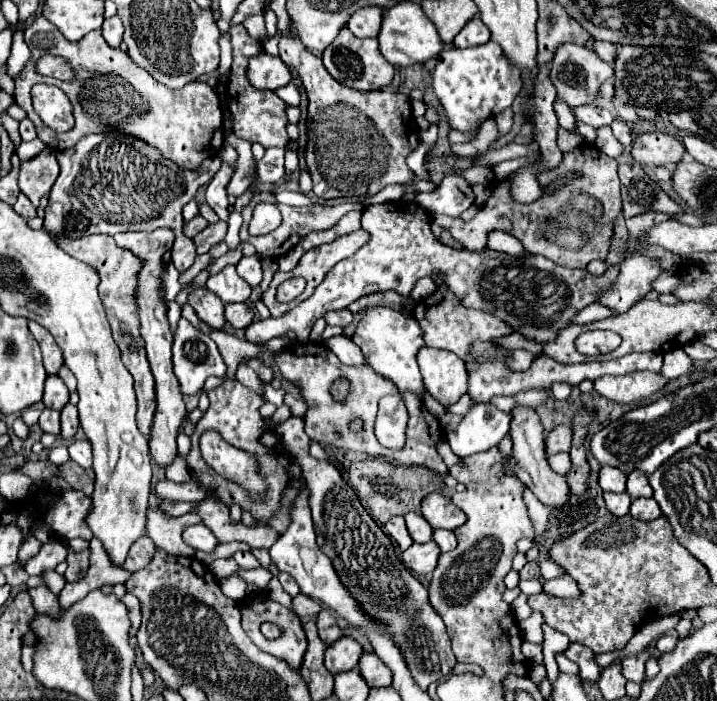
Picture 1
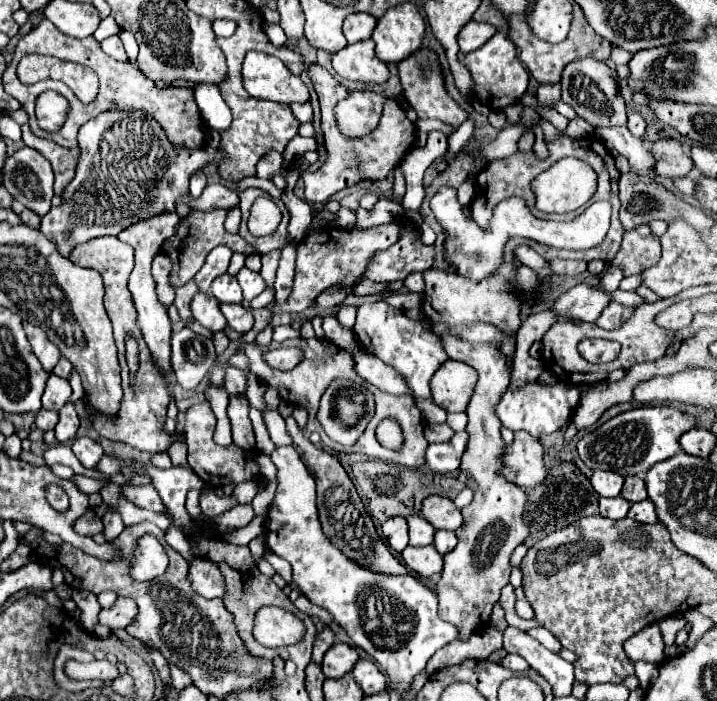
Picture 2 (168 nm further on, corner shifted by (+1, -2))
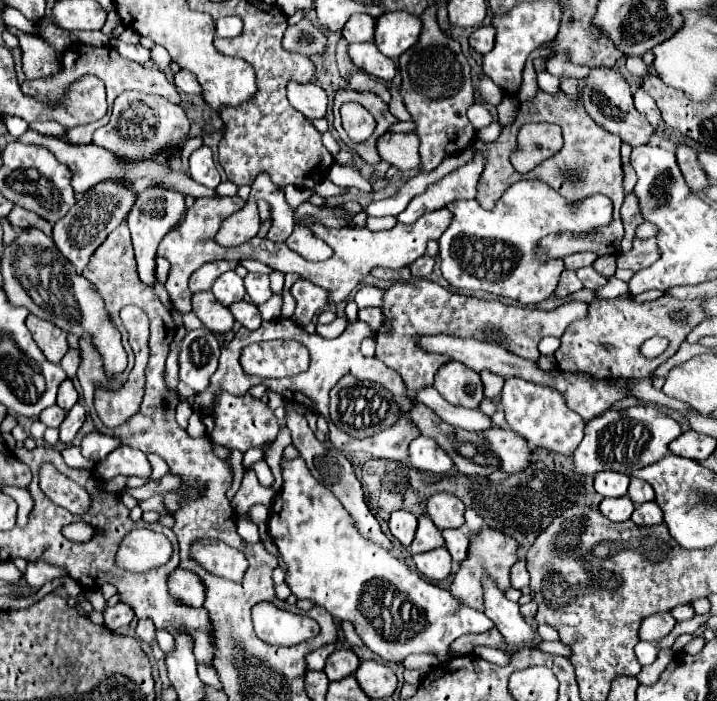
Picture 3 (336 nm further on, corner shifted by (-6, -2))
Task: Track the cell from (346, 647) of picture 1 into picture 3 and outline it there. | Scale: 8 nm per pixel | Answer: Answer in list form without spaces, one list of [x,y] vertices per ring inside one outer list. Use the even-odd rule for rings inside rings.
[[[335,649],[327,657],[325,673],[327,673],[329,681],[339,681],[339,679],[345,679],[345,677],[353,675],[357,667],[359,667],[359,659],[357,659],[357,655],[353,651],[349,651],[349,649]]]

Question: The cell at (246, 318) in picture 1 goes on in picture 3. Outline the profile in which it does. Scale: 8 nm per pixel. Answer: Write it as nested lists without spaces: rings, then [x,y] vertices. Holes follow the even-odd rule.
[[[237,301],[237,303],[229,305],[229,309],[231,309],[233,317],[235,317],[243,327],[247,327],[247,329],[259,329],[259,325],[261,325],[263,319],[261,319],[261,313],[259,313],[257,305],[253,305],[253,303],[249,303],[249,301]]]

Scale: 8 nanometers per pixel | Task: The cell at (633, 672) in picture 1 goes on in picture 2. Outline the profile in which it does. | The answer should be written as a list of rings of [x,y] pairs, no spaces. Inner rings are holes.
[[[648,625],[642,631],[638,631],[634,637],[630,637],[624,643],[624,651],[632,663],[636,661],[648,661],[648,663],[662,663],[664,661],[664,641],[660,635],[658,625]]]

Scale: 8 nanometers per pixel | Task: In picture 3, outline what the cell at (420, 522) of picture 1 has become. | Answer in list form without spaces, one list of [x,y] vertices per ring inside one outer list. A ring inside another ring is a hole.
[[[421,515],[419,517],[419,527],[417,527],[417,533],[415,533],[415,539],[413,543],[409,545],[411,553],[425,553],[425,551],[431,551],[431,549],[437,549],[441,547],[445,541],[443,541],[443,535],[441,531],[435,527],[435,523],[427,517],[427,515]]]

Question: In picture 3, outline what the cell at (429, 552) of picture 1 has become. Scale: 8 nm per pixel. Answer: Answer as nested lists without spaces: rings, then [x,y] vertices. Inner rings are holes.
[[[445,547],[413,555],[419,573],[429,581],[443,581],[451,573],[451,555]]]

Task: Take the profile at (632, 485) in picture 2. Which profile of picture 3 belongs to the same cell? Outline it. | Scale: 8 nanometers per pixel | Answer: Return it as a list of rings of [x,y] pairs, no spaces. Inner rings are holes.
[[[631,479],[629,483],[629,493],[631,501],[635,505],[641,505],[641,503],[647,503],[647,501],[653,501],[655,499],[655,493],[653,493],[653,487],[647,483],[647,481],[641,481],[641,479]]]

